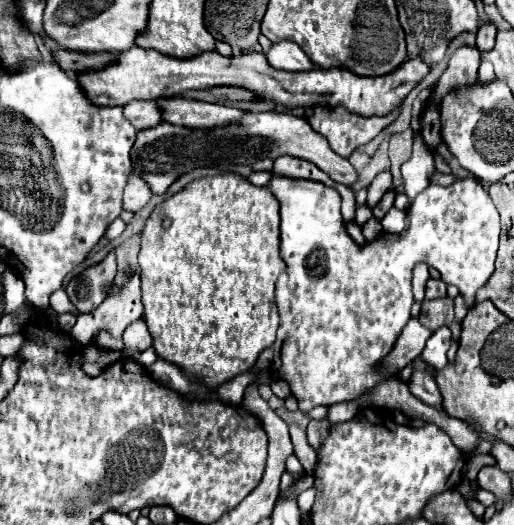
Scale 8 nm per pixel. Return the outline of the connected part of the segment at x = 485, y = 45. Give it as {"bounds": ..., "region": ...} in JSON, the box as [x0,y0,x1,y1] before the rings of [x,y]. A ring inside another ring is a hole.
{"bounds":[476,22,496,52],"region":[[[486,22],[486,24],[480,24],[478,28],[478,36],[476,36],[476,46],[480,52],[488,52],[494,48],[494,40],[496,40],[496,24],[494,22]]]}

